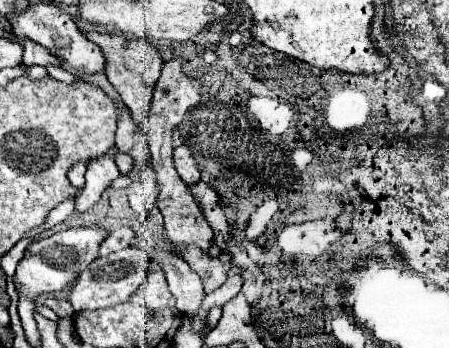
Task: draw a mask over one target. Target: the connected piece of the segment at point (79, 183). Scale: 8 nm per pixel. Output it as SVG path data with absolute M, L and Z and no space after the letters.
M81 160L81 162L75 162L75 164L71 166L71 170L67 172L67 178L69 178L69 182L71 182L73 186L83 188L83 184L85 184L85 172L88 164L89 161Z

